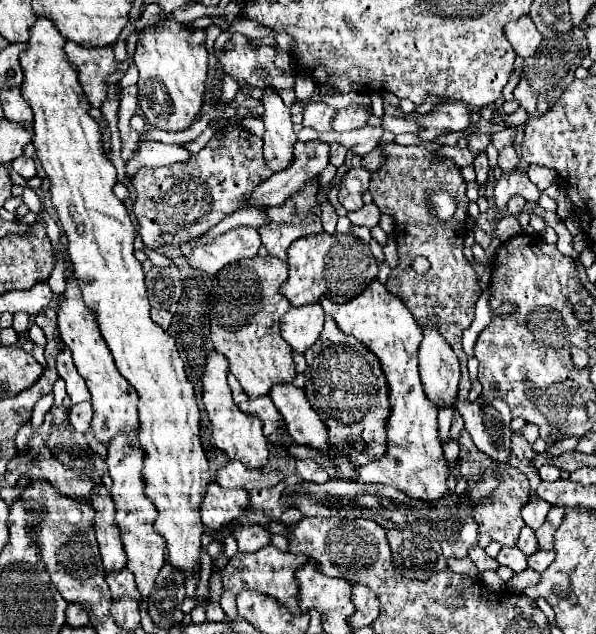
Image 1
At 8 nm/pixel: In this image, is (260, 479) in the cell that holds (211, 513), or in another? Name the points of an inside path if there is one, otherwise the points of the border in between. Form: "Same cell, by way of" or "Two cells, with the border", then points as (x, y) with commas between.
Two cells, with the border (213, 478), (222, 487), (225, 487), (226, 489), (242, 488), (250, 492)

